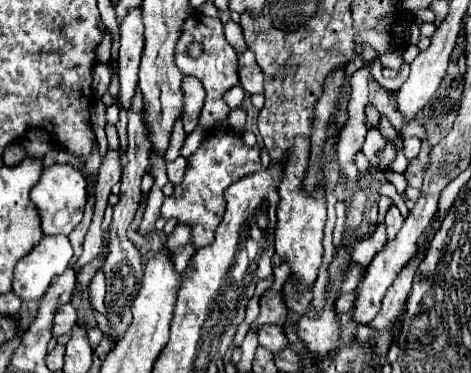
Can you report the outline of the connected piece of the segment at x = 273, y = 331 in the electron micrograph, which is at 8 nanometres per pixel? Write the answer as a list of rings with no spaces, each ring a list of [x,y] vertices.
[[[263,325],[259,329],[259,343],[265,349],[273,351],[273,355],[277,355],[279,351],[283,351],[289,345],[289,341],[285,337],[285,331],[281,327],[277,327],[277,325]]]

